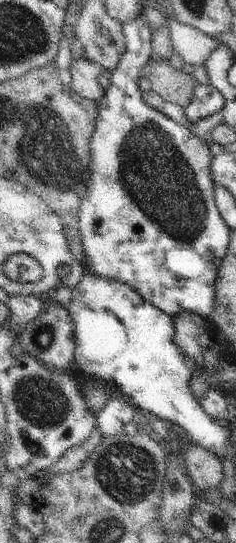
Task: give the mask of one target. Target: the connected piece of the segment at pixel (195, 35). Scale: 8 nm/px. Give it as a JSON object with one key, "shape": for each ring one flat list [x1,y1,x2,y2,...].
{"shape":[[171,20,172,41,175,50,183,59,194,65,202,66,216,53,220,41,197,27]]}

